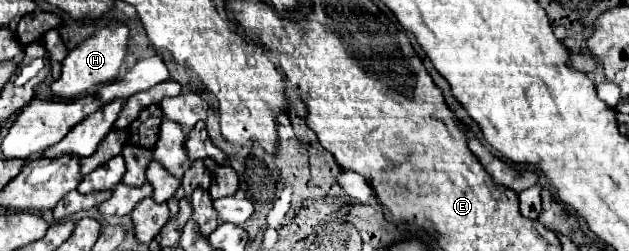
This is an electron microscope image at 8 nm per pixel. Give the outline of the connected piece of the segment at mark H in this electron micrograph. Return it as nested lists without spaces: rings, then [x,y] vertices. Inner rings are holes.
[[[116,20],[108,22],[94,36],[86,38],[78,48],[69,51],[68,56],[62,62],[60,80],[52,82],[52,86],[50,86],[52,92],[62,100],[74,100],[74,98],[86,94],[92,86],[114,80],[118,76],[122,60],[124,60],[124,56],[128,52],[128,38],[130,38],[130,30],[128,30],[126,24],[120,24]]]

